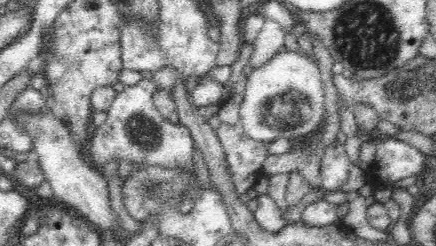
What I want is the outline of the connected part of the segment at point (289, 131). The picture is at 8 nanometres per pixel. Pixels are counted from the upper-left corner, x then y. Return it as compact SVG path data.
M298 51L277 52L267 64L257 66L246 78L246 88L240 102L240 121L244 133L252 140L269 144L276 139L303 139L319 130L326 119L325 90L321 72L315 63L301 56Z

